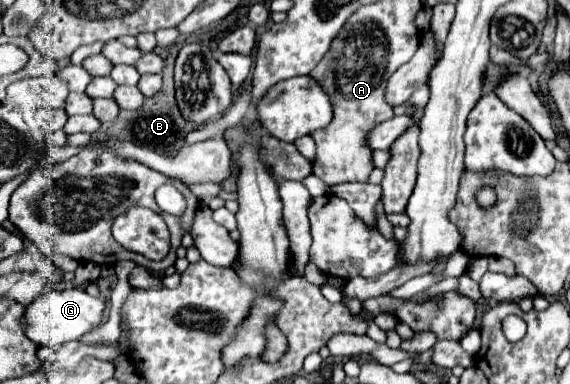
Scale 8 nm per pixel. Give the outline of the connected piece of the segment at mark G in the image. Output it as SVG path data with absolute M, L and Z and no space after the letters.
M79 287L49 289L49 291L45 289L43 293L37 295L37 299L33 303L29 303L29 307L25 307L21 323L23 323L25 335L31 341L35 341L37 345L47 345L51 349L59 349L63 343L79 339L81 335L85 335L87 331L97 327L101 323L103 309L105 309L105 303L101 299L87 295Z

